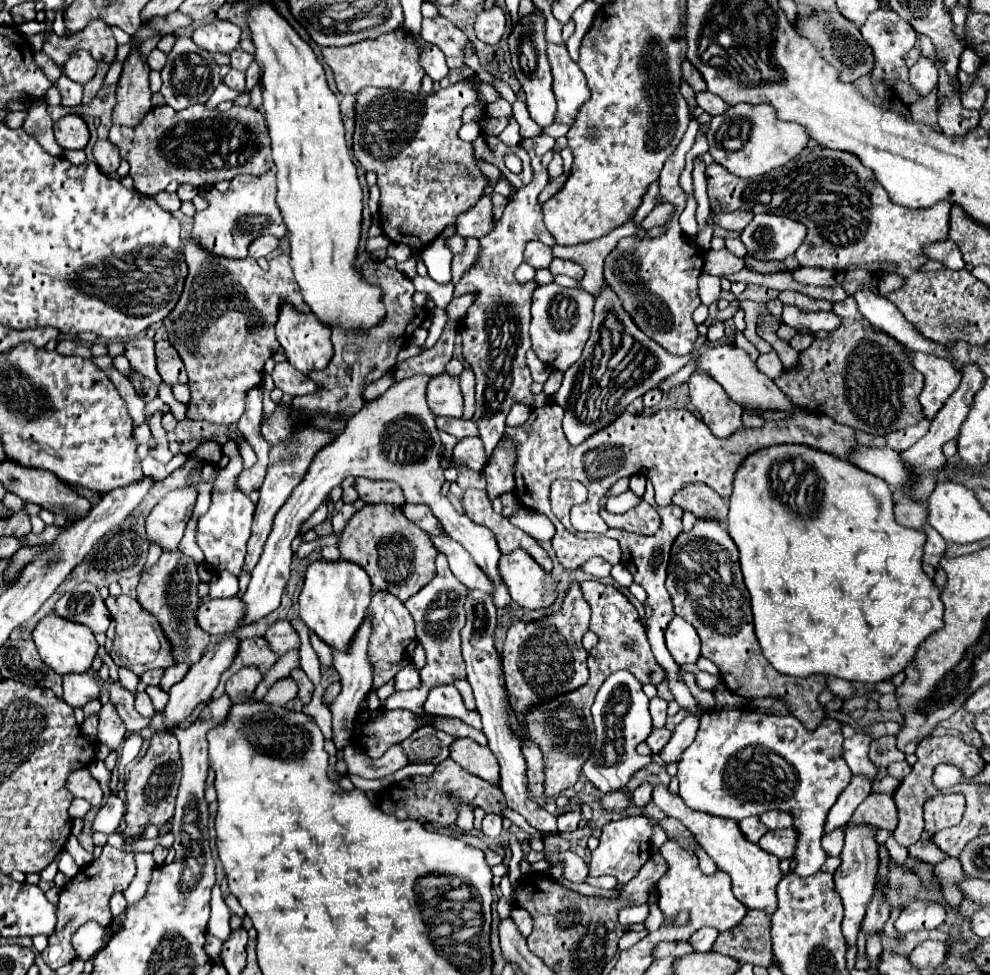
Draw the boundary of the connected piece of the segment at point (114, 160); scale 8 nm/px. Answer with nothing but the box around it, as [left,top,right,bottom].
[94,138,120,172]

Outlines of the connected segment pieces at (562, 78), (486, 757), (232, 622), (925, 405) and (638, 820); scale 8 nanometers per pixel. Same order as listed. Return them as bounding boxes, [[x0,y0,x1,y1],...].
[[546,42,590,126],[450,738,500,786],[196,598,244,636],[904,348,960,420],[590,814,652,884]]

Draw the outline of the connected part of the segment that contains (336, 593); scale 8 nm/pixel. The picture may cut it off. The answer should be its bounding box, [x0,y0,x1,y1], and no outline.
[298,560,372,652]

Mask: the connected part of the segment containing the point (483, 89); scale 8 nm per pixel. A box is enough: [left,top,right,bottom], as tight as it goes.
[476,84,500,104]

